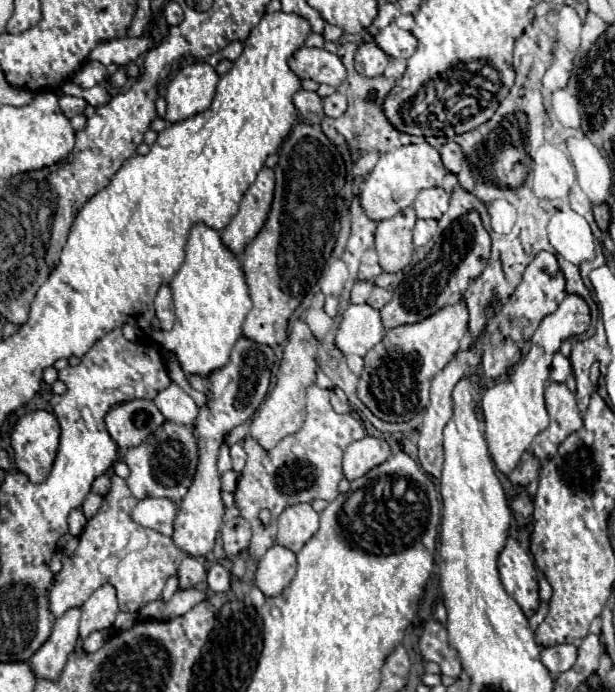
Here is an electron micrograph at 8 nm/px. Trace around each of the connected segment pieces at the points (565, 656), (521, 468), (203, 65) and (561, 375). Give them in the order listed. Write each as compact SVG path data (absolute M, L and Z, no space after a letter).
M560 644L552 648L540 646L540 658L542 658L542 664L552 672L552 676L558 676L570 670L570 666L574 666L576 646L574 644Z
M526 452L526 454L522 454L522 460L516 466L516 470L510 474L510 480L520 486L528 486L534 480L538 480L538 470L540 470L538 458L532 452Z
M196 62L182 68L166 88L166 120L180 122L206 110L214 98L216 84L218 74L208 62Z
M558 352L558 354L554 356L554 362L552 362L550 380L554 380L554 382L564 382L564 380L566 380L566 376L570 376L570 374L572 374L570 360Z

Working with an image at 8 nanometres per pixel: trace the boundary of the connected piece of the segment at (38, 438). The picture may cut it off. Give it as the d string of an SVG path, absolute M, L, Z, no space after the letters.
M46 410L28 412L16 422L12 436L10 436L10 444L14 450L14 462L18 470L28 476L30 482L38 484L48 478L56 452L58 452L58 436L60 436L60 424L52 412L46 412Z

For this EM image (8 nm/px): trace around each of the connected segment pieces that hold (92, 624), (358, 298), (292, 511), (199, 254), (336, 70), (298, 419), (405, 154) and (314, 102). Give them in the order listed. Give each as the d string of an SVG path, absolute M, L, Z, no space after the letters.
M102 584L82 606L80 618L80 636L86 638L94 630L112 628L116 614L120 612L116 590L112 584Z
M356 282L354 288L352 288L350 302L362 304L362 302L366 302L366 298L370 296L370 292L372 292L372 284L370 284L370 282Z
M310 504L288 506L278 518L278 544L298 552L318 530L318 512Z
M194 224L186 242L186 258L170 282L176 306L176 322L170 332L156 332L162 348L176 352L186 376L208 376L230 360L230 350L242 334L242 322L250 312L252 300L240 258L222 242L218 230Z
M302 46L290 60L290 68L300 78L310 78L334 88L338 88L346 78L346 68L342 60L324 48Z
M296 320L292 324L290 336L288 336L288 346L284 348L284 358L276 374L276 386L274 390L266 396L266 400L260 404L256 410L252 424L250 424L250 436L260 442L262 448L272 450L282 438L298 432L302 428L302 414L306 414L304 404L306 404L306 388L314 384L316 380L316 352L318 352L320 342L316 336L310 332L308 324L304 320Z
M428 142L400 146L382 154L374 170L366 176L360 192L360 204L372 220L376 222L386 220L386 218L392 218L398 210L412 206L420 190L440 186L444 176L446 176L446 168L442 164L440 152L434 146L430 146Z
M300 90L300 92L294 96L294 106L296 106L298 112L302 114L302 118L310 120L312 124L320 124L320 120L324 118L322 98L320 98L316 92Z

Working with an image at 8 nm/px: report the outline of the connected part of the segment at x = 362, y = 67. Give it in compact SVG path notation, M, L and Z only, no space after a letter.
M362 42L356 52L356 70L362 76L380 76L388 66L388 54L384 54L376 42Z

